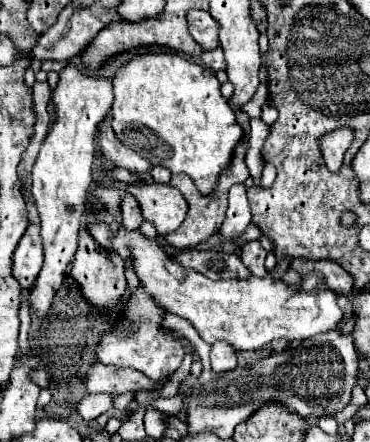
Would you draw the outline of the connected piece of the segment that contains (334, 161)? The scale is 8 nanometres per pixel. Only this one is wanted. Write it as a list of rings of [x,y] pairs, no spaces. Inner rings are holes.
[[[336,128],[332,132],[326,132],[320,136],[320,152],[330,172],[338,172],[344,160],[346,150],[350,148],[354,138],[352,128]]]

